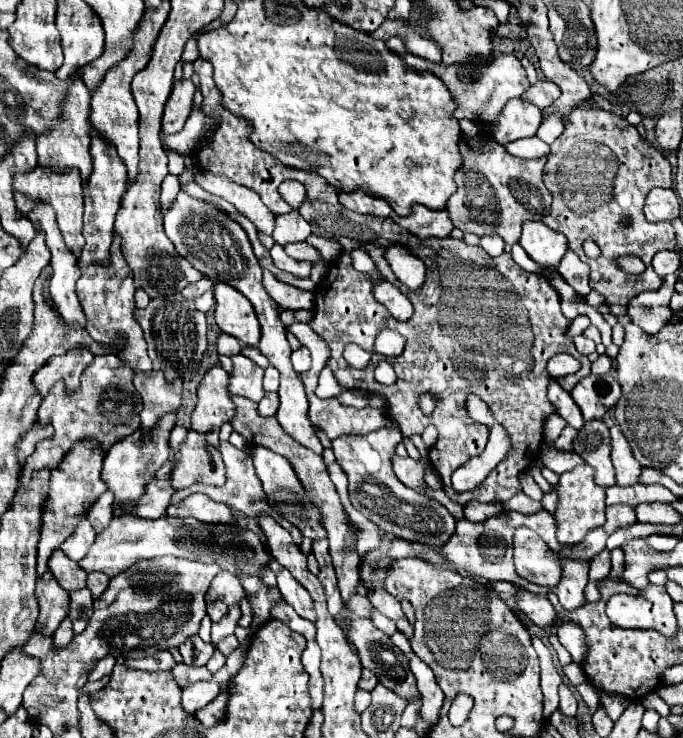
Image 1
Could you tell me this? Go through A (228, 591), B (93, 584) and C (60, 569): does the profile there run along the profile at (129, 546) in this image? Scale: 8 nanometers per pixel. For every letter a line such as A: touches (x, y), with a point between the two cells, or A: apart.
A: touches (228, 570)
B: touches (100, 572)
C: touches (81, 568)

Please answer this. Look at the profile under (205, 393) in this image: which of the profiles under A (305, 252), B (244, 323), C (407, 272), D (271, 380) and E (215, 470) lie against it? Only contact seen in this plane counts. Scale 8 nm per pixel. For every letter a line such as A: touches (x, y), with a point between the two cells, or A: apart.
A: apart
B: apart
C: apart
D: apart
E: touches (205, 436)

